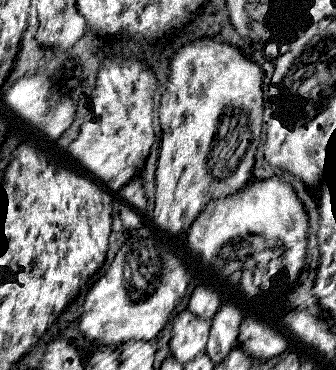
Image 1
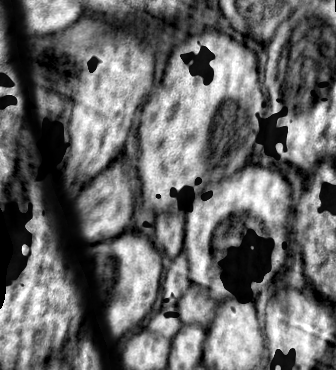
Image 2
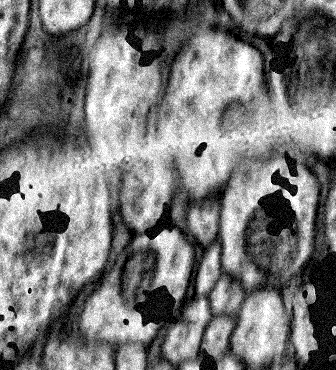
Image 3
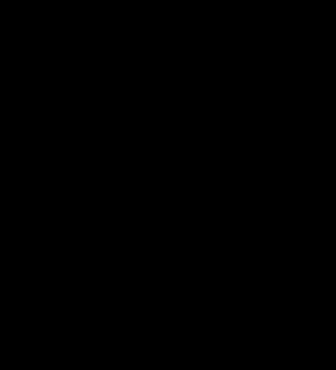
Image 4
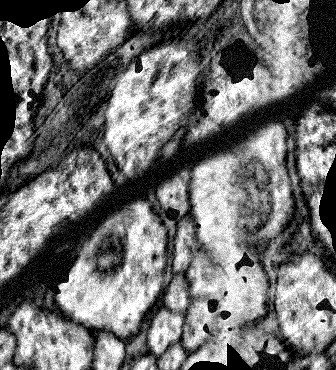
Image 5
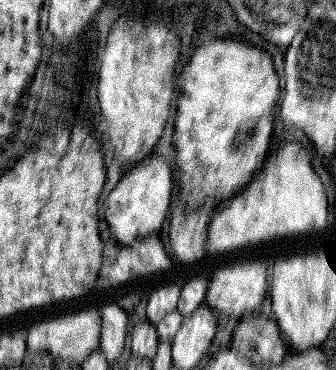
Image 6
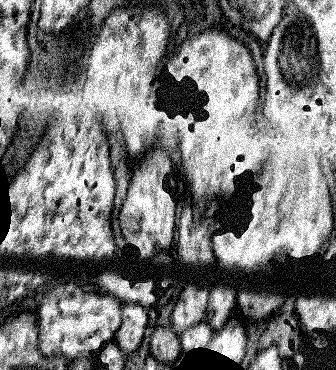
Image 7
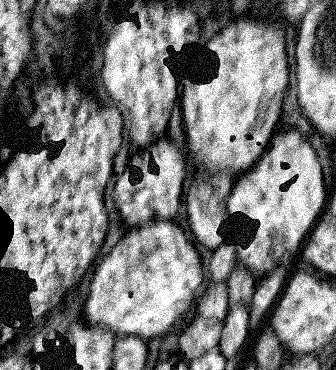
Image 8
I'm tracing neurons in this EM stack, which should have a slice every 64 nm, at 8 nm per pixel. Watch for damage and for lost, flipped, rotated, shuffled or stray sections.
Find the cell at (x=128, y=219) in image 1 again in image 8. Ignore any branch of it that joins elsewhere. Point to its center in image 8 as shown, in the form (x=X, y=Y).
(x=149, y=191)

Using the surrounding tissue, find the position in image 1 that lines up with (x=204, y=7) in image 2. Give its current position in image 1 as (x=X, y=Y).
(x=206, y=11)

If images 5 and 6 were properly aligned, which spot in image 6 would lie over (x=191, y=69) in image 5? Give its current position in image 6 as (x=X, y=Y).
(x=168, y=59)

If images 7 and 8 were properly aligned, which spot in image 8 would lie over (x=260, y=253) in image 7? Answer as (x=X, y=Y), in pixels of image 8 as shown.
(x=267, y=227)

